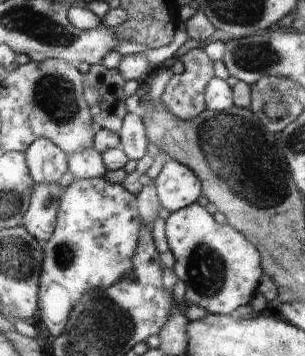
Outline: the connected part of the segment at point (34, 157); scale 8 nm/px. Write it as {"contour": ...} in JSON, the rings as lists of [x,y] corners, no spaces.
{"contour":[[[48,137],[35,141],[27,153],[37,186],[59,183],[67,169],[70,169],[70,155]]]}

